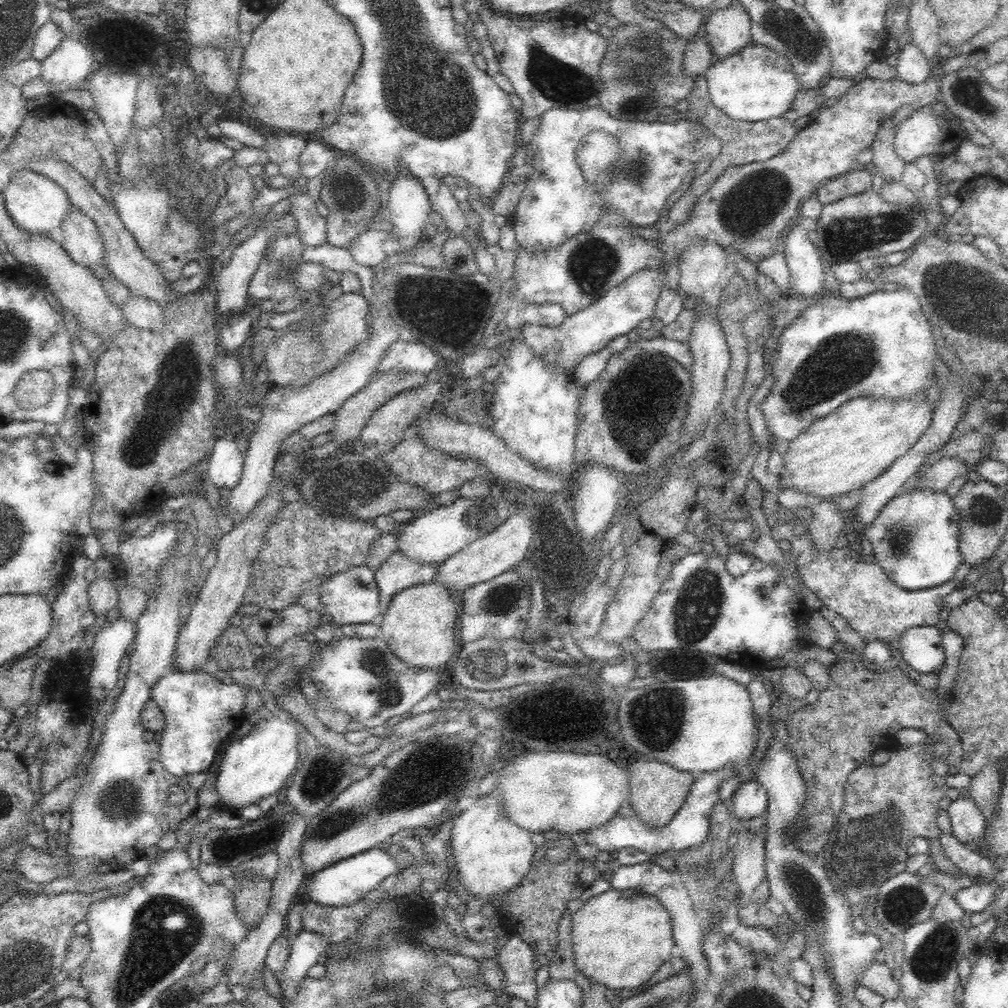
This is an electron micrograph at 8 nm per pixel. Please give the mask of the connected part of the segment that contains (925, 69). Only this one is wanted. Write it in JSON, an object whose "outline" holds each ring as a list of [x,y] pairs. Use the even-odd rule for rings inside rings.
{"outline":[[[902,43],[904,48],[896,54],[897,78],[908,84],[920,84],[934,76],[936,66],[923,55],[923,52],[911,43]]]}

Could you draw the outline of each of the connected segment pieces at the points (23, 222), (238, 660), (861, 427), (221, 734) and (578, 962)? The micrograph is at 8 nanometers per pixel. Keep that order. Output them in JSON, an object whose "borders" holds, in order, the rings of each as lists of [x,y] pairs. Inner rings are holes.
{"borders":[[[[28,168],[14,172],[2,193],[14,223],[32,234],[47,235],[59,230],[68,207],[72,205],[63,188],[44,175],[34,174]]],[[[230,626],[220,634],[210,655],[218,666],[230,672],[236,668],[248,670],[254,668],[256,658],[250,653],[251,640],[246,636],[241,626]]],[[[926,392],[916,399],[904,401],[853,399],[842,404],[835,412],[822,419],[811,422],[796,438],[789,441],[783,454],[783,469],[779,475],[781,488],[790,488],[808,496],[822,500],[846,494],[857,488],[863,488],[880,476],[894,460],[900,458],[922,436],[929,427],[933,410],[929,406]]],[[[174,668],[166,671],[151,688],[150,698],[164,713],[165,725],[162,740],[158,743],[160,763],[164,769],[176,778],[199,774],[207,771],[216,754],[222,752],[222,744],[226,744],[236,728],[245,719],[243,713],[246,706],[246,693],[248,687],[244,684],[225,684],[215,674],[198,670],[198,672],[180,672]]],[[[611,889],[584,902],[571,917],[574,964],[592,984],[636,988],[652,981],[654,972],[676,954],[670,913],[656,896]]]]}

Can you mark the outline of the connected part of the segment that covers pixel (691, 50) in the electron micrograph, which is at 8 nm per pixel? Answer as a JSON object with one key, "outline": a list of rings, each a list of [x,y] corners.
{"outline":[[[702,35],[685,43],[683,54],[684,76],[695,80],[698,76],[705,75],[706,70],[713,65],[714,61],[714,54]]]}

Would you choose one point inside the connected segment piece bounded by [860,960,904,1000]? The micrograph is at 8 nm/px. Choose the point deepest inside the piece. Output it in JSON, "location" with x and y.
{"location":[878,977]}

